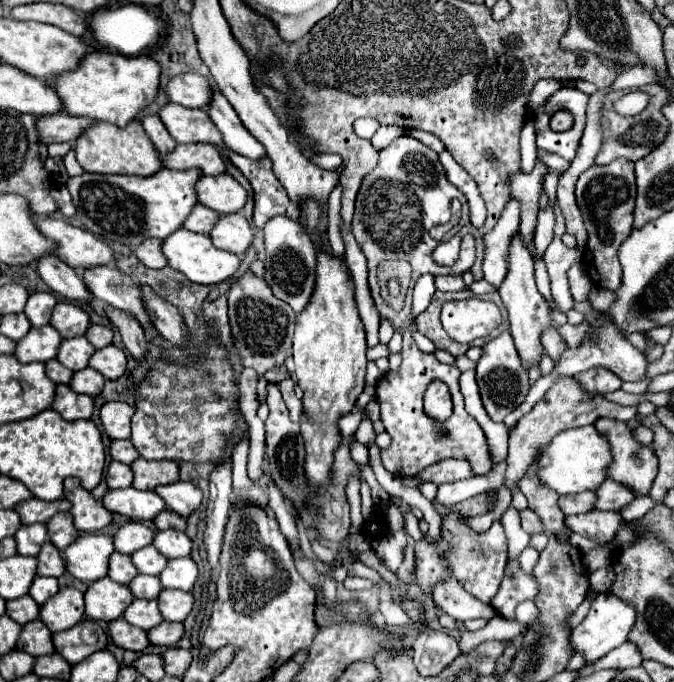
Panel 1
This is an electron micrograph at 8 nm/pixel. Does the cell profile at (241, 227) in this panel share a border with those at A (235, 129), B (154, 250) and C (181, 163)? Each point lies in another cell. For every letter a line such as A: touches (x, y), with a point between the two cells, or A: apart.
A: apart
B: apart
C: apart

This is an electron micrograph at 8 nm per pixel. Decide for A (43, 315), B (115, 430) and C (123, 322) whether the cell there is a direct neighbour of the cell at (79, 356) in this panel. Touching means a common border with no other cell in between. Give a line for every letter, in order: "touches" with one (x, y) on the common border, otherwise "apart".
A: apart
B: apart
C: apart

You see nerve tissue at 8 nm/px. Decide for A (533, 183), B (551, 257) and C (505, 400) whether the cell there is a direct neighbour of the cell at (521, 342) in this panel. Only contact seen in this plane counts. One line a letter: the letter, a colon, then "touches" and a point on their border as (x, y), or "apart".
A: touches (521, 241)
B: touches (560, 310)
C: touches (516, 351)

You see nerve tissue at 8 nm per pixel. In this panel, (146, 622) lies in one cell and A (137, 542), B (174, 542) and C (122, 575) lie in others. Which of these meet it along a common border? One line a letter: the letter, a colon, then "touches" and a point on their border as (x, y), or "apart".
A: apart
B: apart
C: apart

